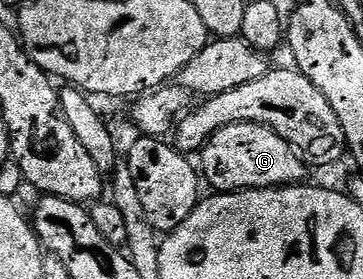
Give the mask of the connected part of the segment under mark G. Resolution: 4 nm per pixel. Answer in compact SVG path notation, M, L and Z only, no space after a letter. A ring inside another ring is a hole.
M239 123L227 125L214 133L205 146L199 151L199 167L203 172L206 184L213 186L217 193L227 191L244 191L251 187L288 187L302 182L305 175L305 163L307 159L296 147L292 147L279 133L275 133L270 127L264 127L262 123Z

